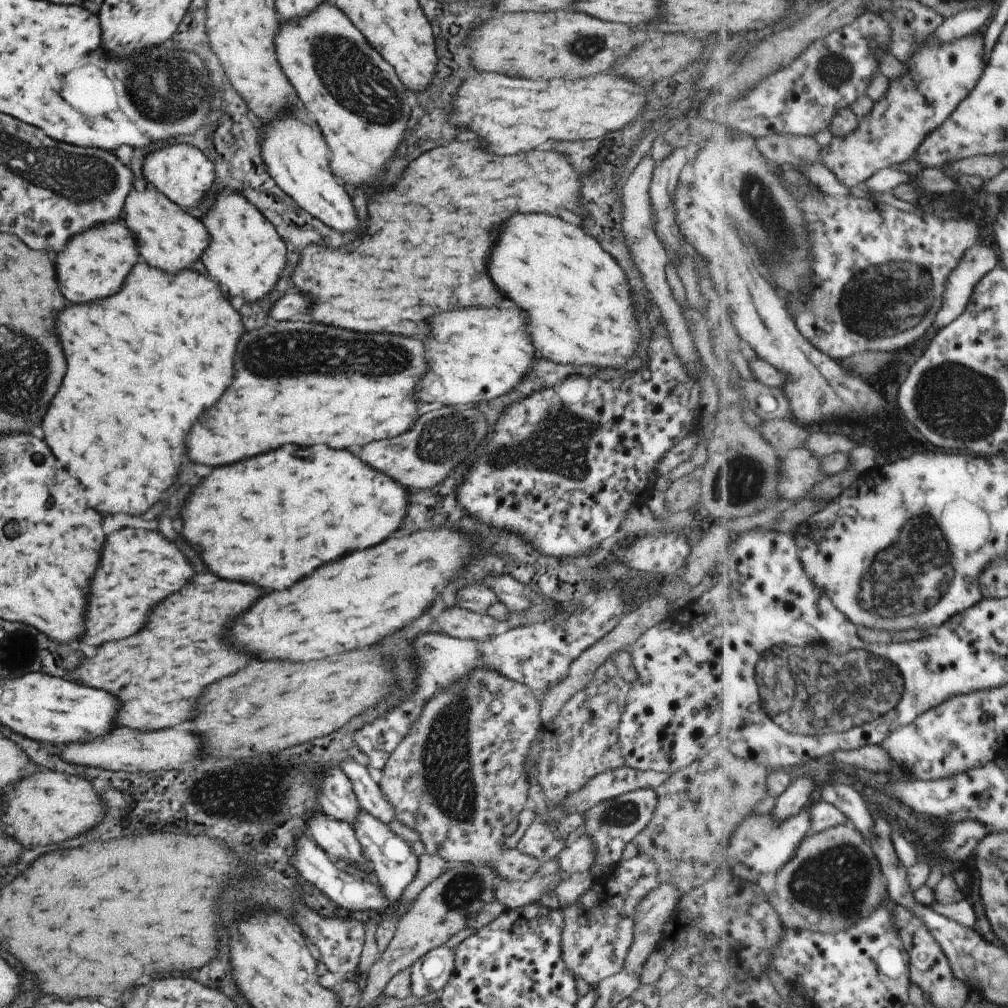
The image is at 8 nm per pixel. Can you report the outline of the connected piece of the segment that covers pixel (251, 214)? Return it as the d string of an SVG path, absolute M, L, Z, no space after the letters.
M223 189L214 196L213 205L201 221L208 228L206 232L210 232L210 244L202 262L214 282L226 286L230 296L242 296L246 302L256 302L274 290L286 266L287 243L244 194Z

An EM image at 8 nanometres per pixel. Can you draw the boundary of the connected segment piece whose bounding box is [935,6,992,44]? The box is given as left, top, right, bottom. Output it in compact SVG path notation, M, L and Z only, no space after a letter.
M984 6L984 8L978 8L978 10L970 8L966 12L960 12L960 14L946 20L935 34L944 44L956 42L960 38L966 38L970 34L983 31L982 26L988 24L990 16L992 16L990 6Z

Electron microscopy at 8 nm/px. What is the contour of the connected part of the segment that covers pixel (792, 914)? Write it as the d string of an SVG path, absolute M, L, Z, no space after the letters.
M842 825L819 833L813 832L804 839L794 858L779 872L775 888L768 898L785 919L788 929L836 934L850 930L860 922L860 918L872 916L878 906L893 900L889 884L882 883L884 875L887 877L876 850L864 846L862 834L853 825Z

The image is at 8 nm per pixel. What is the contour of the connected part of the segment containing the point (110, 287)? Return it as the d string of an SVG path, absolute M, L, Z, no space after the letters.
M118 219L116 222L96 224L89 230L72 236L66 248L56 256L55 271L60 292L70 304L88 304L120 292L128 272L138 262L140 252L130 230L123 220Z

